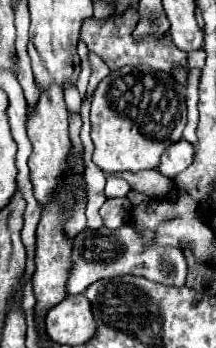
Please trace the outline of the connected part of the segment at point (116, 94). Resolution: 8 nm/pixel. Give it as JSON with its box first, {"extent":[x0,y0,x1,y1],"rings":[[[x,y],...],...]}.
{"extent":[92,66,186,172],"rings":[[[146,66],[110,72],[92,96],[92,162],[104,172],[156,170],[160,154],[182,138],[186,126],[184,88],[170,76]]]}

